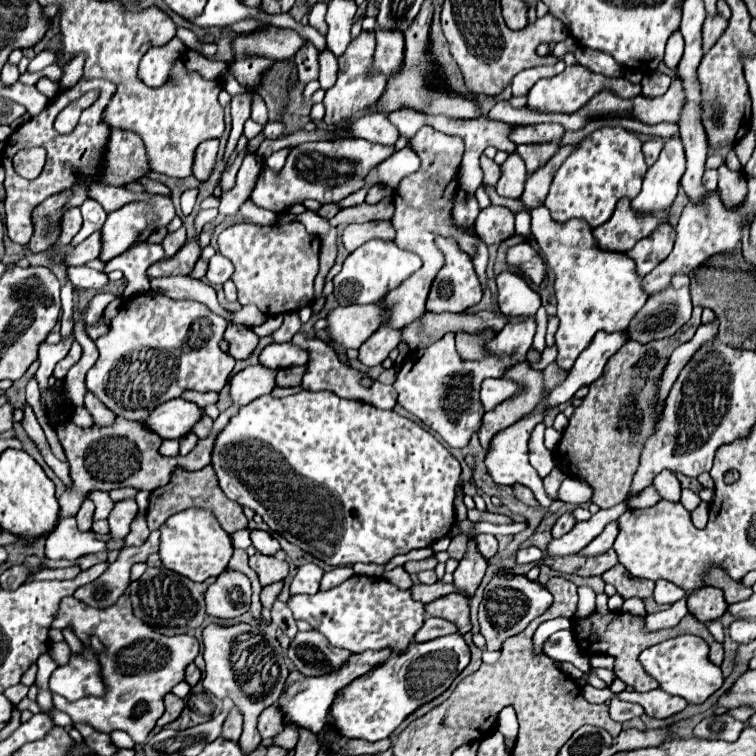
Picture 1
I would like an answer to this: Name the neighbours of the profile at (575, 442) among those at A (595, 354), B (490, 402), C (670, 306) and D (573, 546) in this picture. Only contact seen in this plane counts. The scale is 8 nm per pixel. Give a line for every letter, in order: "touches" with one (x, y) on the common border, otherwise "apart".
A: touches (607, 361)
B: apart
C: touches (668, 335)
D: touches (613, 506)

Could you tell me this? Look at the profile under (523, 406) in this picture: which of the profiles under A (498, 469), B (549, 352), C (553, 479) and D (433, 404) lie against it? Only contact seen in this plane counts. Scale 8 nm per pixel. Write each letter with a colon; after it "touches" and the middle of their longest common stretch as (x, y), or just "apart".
A: touches (507, 427)
B: touches (535, 368)
C: apart
D: touches (512, 364)

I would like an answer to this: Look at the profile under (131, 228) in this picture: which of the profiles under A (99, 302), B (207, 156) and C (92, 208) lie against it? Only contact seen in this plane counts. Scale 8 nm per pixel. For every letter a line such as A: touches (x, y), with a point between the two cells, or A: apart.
A: apart
B: apart
C: touches (104, 221)

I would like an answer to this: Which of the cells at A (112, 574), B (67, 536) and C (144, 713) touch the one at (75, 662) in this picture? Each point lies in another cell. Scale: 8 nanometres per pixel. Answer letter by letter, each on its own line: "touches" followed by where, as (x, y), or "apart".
A: apart
B: apart
C: touches (100, 670)

